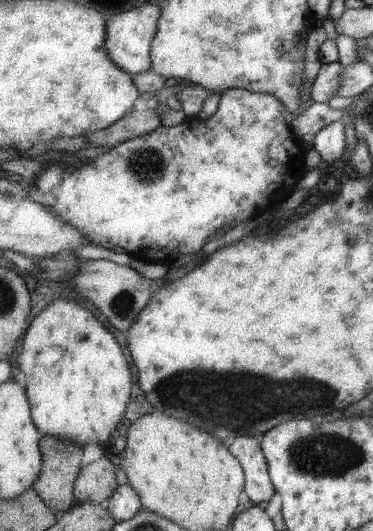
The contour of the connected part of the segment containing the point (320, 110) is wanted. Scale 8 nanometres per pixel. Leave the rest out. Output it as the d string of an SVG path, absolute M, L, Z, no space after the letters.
M313 102L297 114L297 118L289 126L297 136L297 140L300 140L302 136L315 136L328 124L341 120L346 120L345 109L337 110L325 103Z

